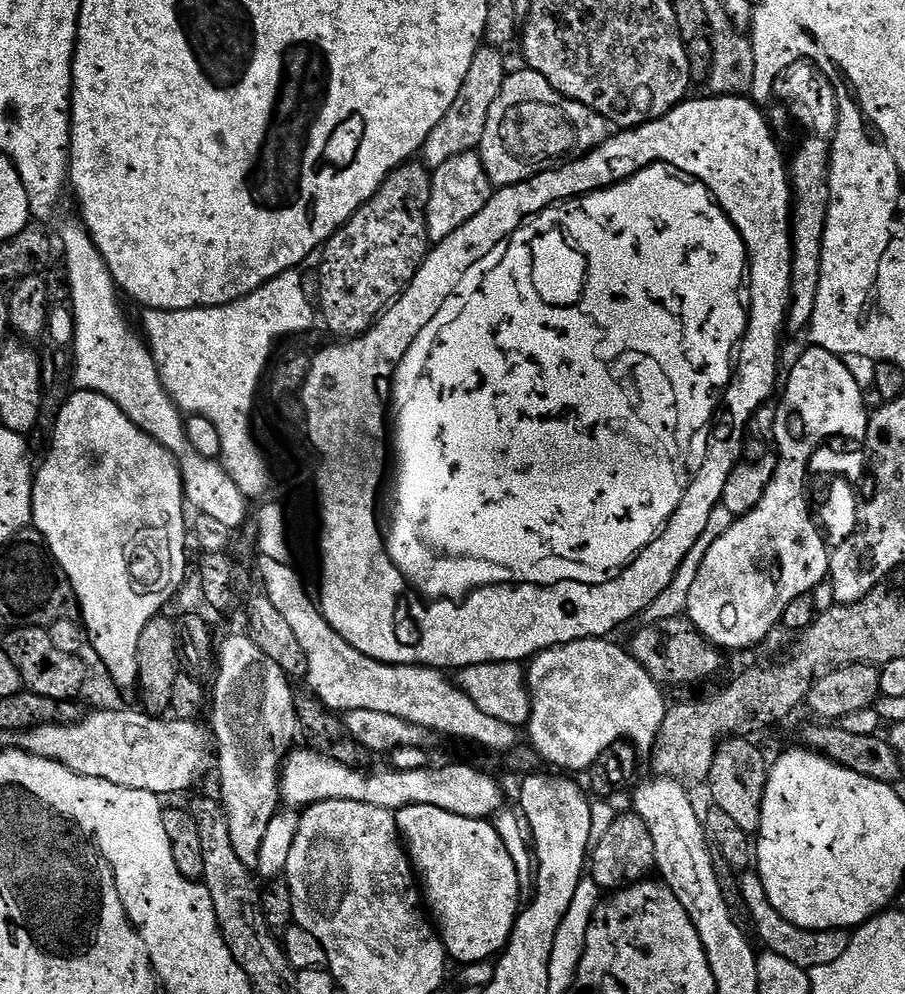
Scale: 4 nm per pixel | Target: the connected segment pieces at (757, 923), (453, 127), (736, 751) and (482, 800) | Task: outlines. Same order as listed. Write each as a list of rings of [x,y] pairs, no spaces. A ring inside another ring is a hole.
[[[745,871],[739,877],[739,881],[742,896],[752,915],[752,928],[760,935],[760,940],[764,943],[763,947],[767,951],[782,954],[782,958],[787,958],[805,970],[827,966],[830,962],[835,962],[837,958],[842,958],[842,954],[846,954],[850,939],[847,931],[831,928],[811,932],[805,928],[794,926],[794,922],[786,922],[786,918],[782,918],[782,914],[778,914],[778,910],[774,910],[774,906],[770,906],[766,890],[755,871]]]
[[[481,46],[474,54],[474,62],[470,62],[466,82],[462,82],[462,90],[458,90],[458,98],[454,98],[454,106],[446,110],[442,122],[434,126],[424,143],[422,160],[429,169],[435,170],[442,166],[442,162],[450,162],[450,158],[458,154],[476,152],[479,149],[482,134],[486,134],[486,118],[490,118],[490,106],[494,106],[494,98],[498,98],[498,93],[502,91],[506,75],[504,55],[501,49],[487,46]]]
[[[724,738],[716,745],[716,753],[714,754],[714,766],[710,766],[710,774],[708,775],[707,791],[712,791],[711,803],[715,807],[726,810],[726,814],[730,814],[730,818],[734,818],[734,822],[738,822],[738,826],[742,826],[742,830],[753,834],[760,831],[760,815],[762,814],[762,798],[766,790],[766,782],[768,781],[768,770],[770,767],[769,757],[764,757],[764,752],[756,744],[751,744],[748,738]]]
[[[300,747],[288,753],[280,777],[280,795],[283,803],[292,810],[304,810],[308,805],[323,800],[353,800],[393,810],[411,804],[438,806],[438,810],[450,810],[450,814],[462,814],[462,818],[475,820],[488,820],[501,811],[500,803],[504,800],[504,792],[496,785],[495,778],[468,764],[448,762],[440,769],[409,772],[387,770],[388,772],[367,776],[359,767],[351,768],[342,762],[326,758],[313,748]]]

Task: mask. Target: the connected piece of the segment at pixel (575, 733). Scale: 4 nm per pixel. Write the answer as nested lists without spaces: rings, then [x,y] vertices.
[[[589,638],[559,644],[557,648],[536,653],[527,665],[532,713],[526,733],[532,739],[532,751],[541,761],[549,760],[556,767],[553,769],[568,774],[576,774],[572,772],[580,772],[583,768],[585,771],[586,762],[595,760],[611,744],[627,742],[644,754],[651,753],[652,747],[656,745],[656,735],[669,710],[669,705],[664,704],[664,696],[660,693],[663,692],[661,685],[637,662],[627,647],[619,648],[610,641],[608,638]]]

